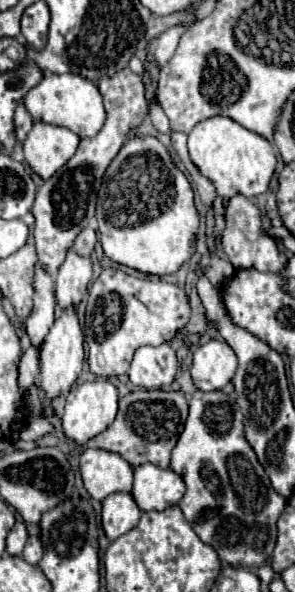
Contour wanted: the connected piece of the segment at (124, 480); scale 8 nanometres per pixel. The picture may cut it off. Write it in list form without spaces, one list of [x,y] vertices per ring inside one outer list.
[[[84,450],[80,456],[80,472],[84,488],[96,500],[104,500],[114,492],[132,490],[132,466],[108,450]]]

